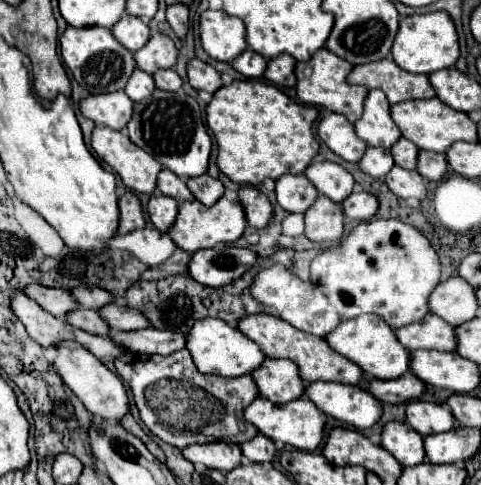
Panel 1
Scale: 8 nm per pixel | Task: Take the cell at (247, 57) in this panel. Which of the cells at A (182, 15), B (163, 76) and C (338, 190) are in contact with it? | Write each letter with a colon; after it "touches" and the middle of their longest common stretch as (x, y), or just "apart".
A: apart
B: apart
C: apart

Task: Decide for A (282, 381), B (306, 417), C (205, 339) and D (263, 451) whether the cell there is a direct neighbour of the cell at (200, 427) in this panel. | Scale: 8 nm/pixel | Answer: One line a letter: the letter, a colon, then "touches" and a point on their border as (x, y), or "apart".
A: touches (255, 382)
B: touches (249, 421)
C: touches (211, 373)
D: touches (249, 438)

